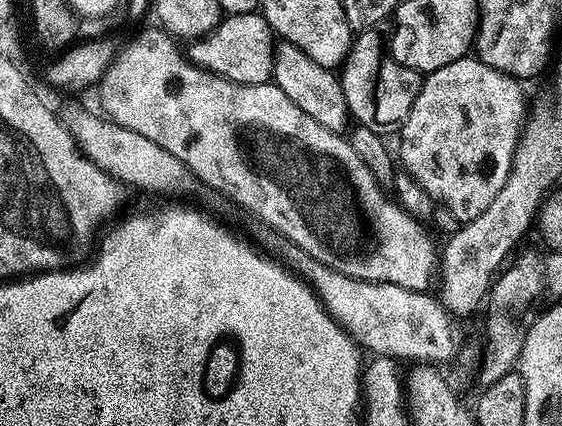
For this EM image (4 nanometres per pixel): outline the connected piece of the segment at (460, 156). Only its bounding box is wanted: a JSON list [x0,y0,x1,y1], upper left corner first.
[398,56,526,224]

